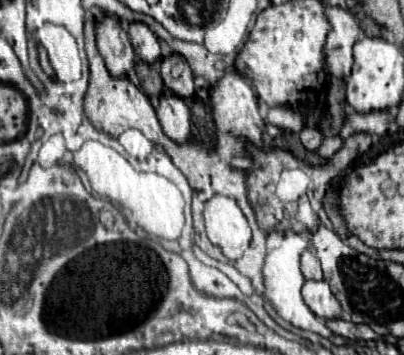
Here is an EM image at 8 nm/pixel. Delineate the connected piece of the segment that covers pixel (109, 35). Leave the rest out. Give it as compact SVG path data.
M105 16L105 20L97 24L97 48L113 78L125 78L135 70L135 50L129 42L129 34L117 18Z

